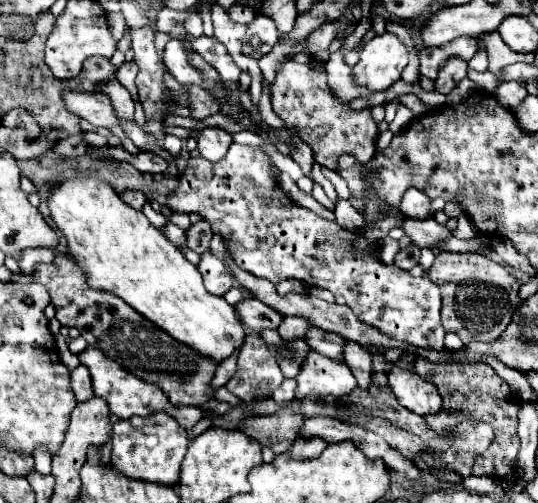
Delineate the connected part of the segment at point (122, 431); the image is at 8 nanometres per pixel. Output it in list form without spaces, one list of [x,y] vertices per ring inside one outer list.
[[[154,411],[146,417],[120,419],[112,427],[112,465],[128,477],[154,481],[160,485],[172,485],[178,481],[180,461],[188,447],[188,435],[178,421],[162,411]]]

